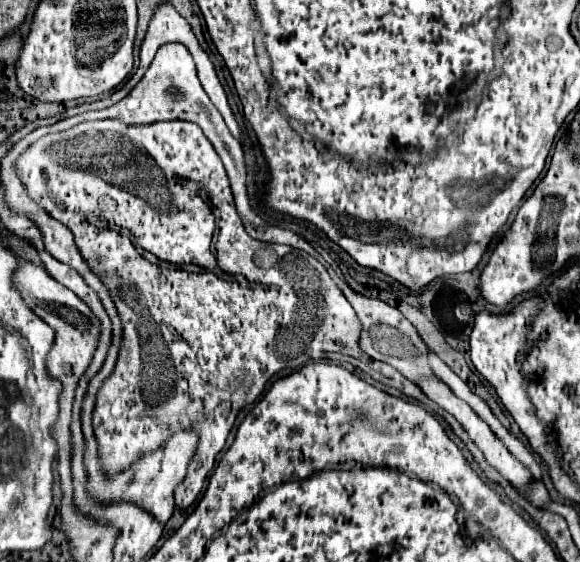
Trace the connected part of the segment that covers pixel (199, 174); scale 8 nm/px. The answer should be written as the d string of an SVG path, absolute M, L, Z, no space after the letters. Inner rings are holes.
M110 118L82 122L70 130L46 134L28 146L28 150L16 160L16 172L20 182L26 186L28 196L54 220L72 230L82 258L108 288L122 320L118 360L114 372L102 382L92 412L92 428L98 440L98 458L104 474L114 476L126 472L142 454L158 450L166 438L180 430L194 428L198 430L198 448L194 458L188 462L184 480L174 490L176 506L188 508L198 498L208 472L214 468L216 454L224 448L236 414L264 392L266 382L276 372L304 366L310 360L316 360L320 352L340 352L366 360L358 346L362 324L326 268L302 250L282 244L264 244L246 234L234 206L222 160L200 126L184 120L140 126ZM200 190L204 190L214 208L220 210L216 256L210 248L215 218L206 218L212 210L208 210L208 204L200 200ZM158 254L168 254L166 262L174 262L174 266L166 266L166 262L150 262L150 258L146 258L158 258ZM216 266L220 266L228 276L242 274L256 286L248 286L248 282L240 284L234 278L222 278L214 272ZM178 284L184 288L184 294L174 294ZM152 327L162 328L162 332L150 332ZM224 400L232 404L228 414L230 428L214 428L214 410Z

